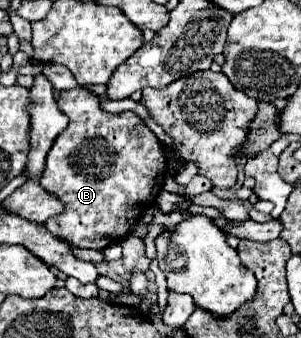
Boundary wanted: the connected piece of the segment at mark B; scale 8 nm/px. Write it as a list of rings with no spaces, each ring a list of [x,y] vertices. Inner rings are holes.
[[[81,86],[63,92],[57,106],[69,118],[69,126],[47,154],[47,168],[39,184],[59,198],[65,210],[57,218],[49,218],[45,228],[75,248],[105,250],[131,234],[135,222],[163,190],[167,174],[163,148],[137,114],[103,112],[99,98]]]

